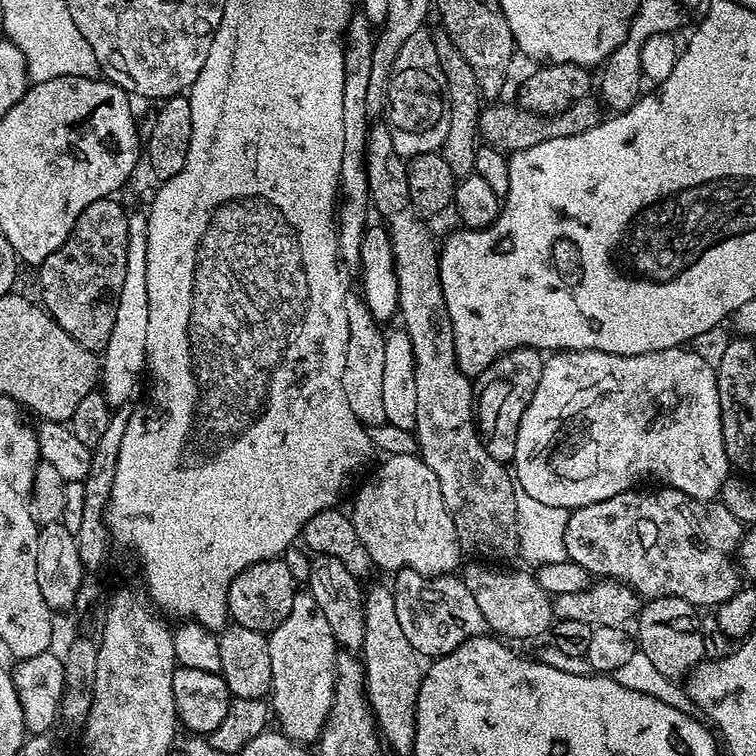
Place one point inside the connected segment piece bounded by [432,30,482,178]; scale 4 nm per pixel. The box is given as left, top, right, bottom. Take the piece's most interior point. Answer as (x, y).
(464, 96)

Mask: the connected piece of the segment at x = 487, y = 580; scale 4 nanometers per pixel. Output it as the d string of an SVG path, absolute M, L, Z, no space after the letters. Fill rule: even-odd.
M466 564L462 570L462 579L474 596L478 610L483 614L485 625L493 633L507 639L524 640L543 633L545 635L551 629L554 620L551 595L537 582L531 571L482 568L476 564Z

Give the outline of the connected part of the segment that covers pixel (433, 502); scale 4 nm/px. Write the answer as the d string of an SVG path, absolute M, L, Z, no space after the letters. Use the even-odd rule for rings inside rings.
M405 451L390 457L357 490L356 501L350 507L354 530L358 530L377 569L385 568L389 574L395 574L402 568L413 568L423 576L455 573L462 564L462 541L442 498L438 478L423 456L411 456L411 451Z

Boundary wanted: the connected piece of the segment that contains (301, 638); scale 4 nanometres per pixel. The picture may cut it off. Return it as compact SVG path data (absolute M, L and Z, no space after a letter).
M307 590L297 591L290 614L268 636L272 690L270 708L279 731L297 742L319 741L332 709L336 685L338 643L318 606L316 597Z

